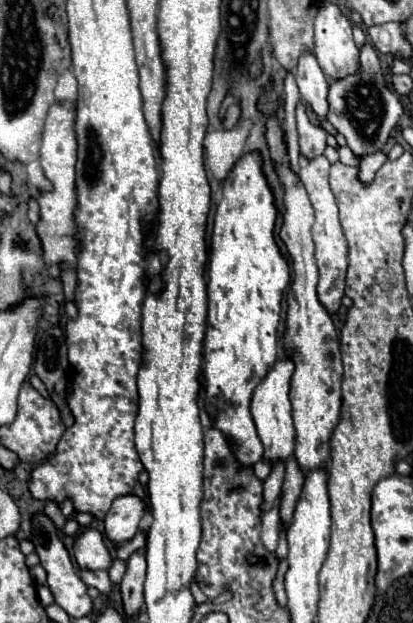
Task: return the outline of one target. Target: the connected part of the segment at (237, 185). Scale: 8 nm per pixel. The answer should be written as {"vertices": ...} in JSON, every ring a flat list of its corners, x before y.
{"vertices":[[246,153,230,175,224,179,222,201,218,203,208,261,207,296,208,312,206,337,204,337,204,377,206,377,206,409,216,417,214,427,220,429,230,441,232,449,242,465,254,465,262,459,262,441,256,435,256,427,250,415,250,397,254,387,264,379,270,365,276,361,277,329,282,307,282,293,290,283,288,261,280,253,274,239,274,225,278,209,274,205,274,193,266,183,262,171,262,153]]}

